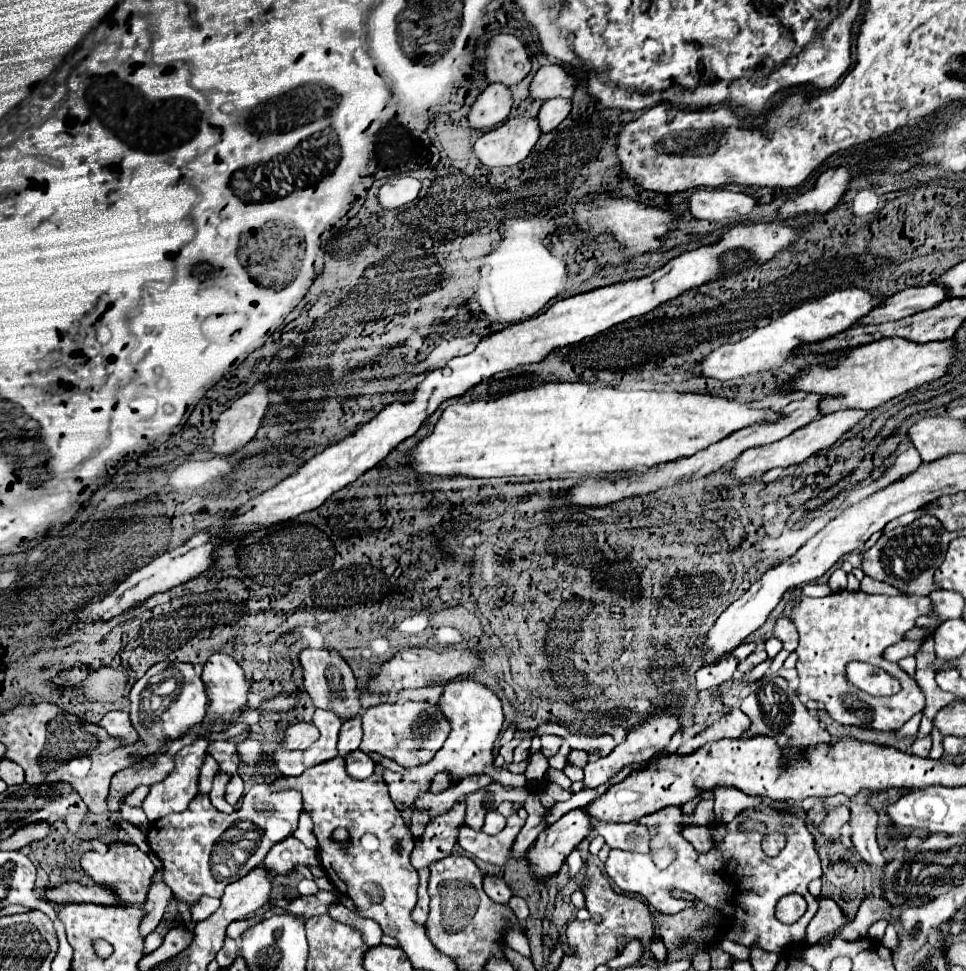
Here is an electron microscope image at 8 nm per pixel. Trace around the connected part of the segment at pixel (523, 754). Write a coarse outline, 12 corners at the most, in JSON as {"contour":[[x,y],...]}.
{"contour":[[523,737],[520,747],[514,750],[513,762],[519,763],[526,759],[533,738]]}

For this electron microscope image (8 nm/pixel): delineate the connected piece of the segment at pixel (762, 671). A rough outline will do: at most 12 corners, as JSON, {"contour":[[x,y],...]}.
{"contour":[[770,660],[761,662],[743,676],[747,682],[758,681],[770,668]]}

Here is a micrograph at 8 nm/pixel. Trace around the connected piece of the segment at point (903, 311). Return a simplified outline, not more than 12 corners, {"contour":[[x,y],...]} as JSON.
{"contour":[[944,284],[906,288],[862,324],[900,320],[948,300]]}

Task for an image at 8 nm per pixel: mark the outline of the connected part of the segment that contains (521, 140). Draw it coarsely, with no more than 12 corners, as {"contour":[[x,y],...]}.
{"contour":[[512,118],[480,136],[474,154],[490,168],[514,166],[542,130]]}

